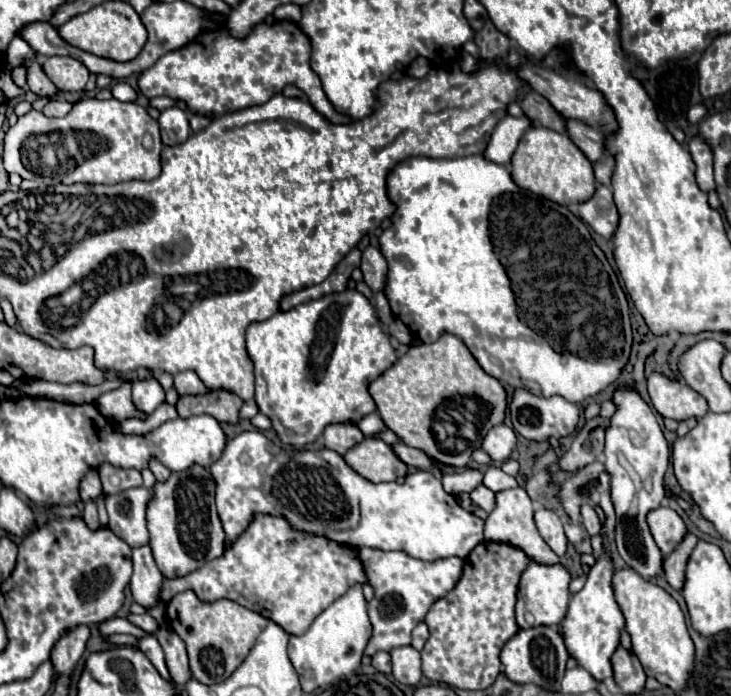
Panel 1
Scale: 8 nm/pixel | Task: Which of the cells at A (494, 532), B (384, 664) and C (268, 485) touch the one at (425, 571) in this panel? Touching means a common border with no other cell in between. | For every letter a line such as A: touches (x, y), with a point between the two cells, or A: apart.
A: apart
B: touches (381, 650)
C: touches (407, 553)

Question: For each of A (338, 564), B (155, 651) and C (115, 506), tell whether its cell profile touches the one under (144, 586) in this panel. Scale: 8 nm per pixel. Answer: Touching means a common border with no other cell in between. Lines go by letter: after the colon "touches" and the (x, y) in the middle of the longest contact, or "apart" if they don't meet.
A: touches (160, 591)
B: apart
C: touches (140, 547)

